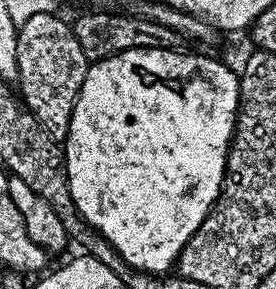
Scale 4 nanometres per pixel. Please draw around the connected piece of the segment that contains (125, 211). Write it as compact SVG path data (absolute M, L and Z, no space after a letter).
M169 45L136 47L118 55L108 55L106 59L90 62L89 72L83 81L83 89L79 93L77 103L73 107L67 132L73 189L77 195L77 204L82 211L137 265L161 265L157 263L173 259L177 247L193 232L193 226L201 220L205 206L215 197L221 180L221 170L225 168L225 150L229 144L229 133L233 130L233 106L237 103L237 84L234 76L229 76L225 70L224 66L207 63L204 59L198 59L196 55L190 55Z

